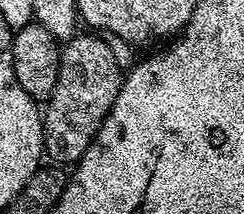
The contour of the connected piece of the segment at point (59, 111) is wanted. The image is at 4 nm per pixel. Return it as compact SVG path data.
M91 32L82 33L63 42L58 83L42 113L44 151L56 163L75 163L80 160L80 156L87 151L94 135L102 127L106 115L114 107L114 99L120 90L122 68L116 62L115 51L103 41L103 36L93 35Z

